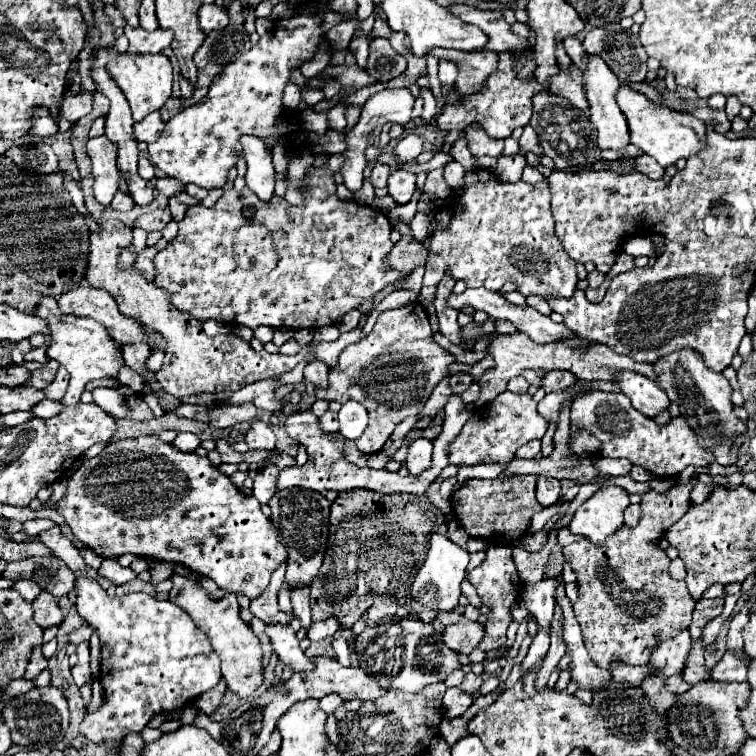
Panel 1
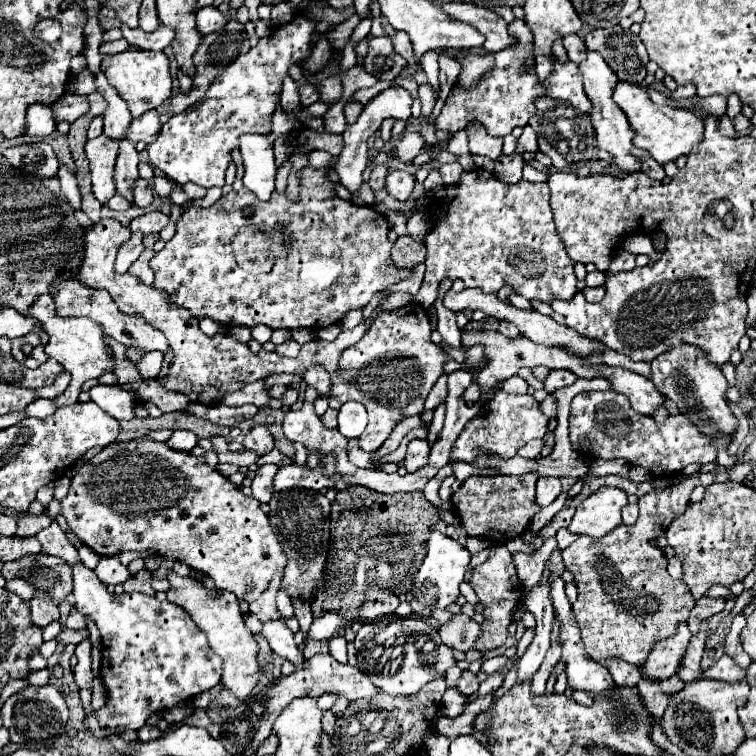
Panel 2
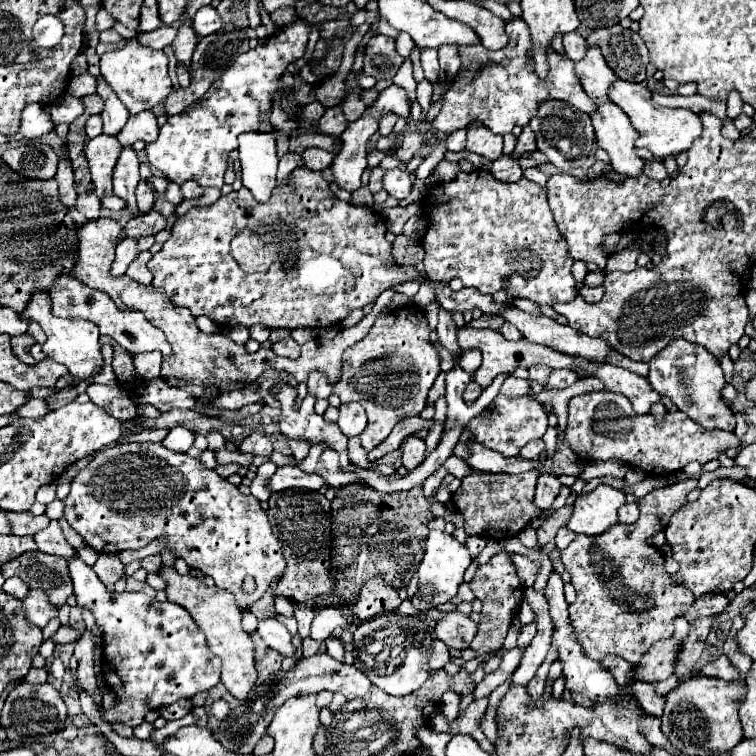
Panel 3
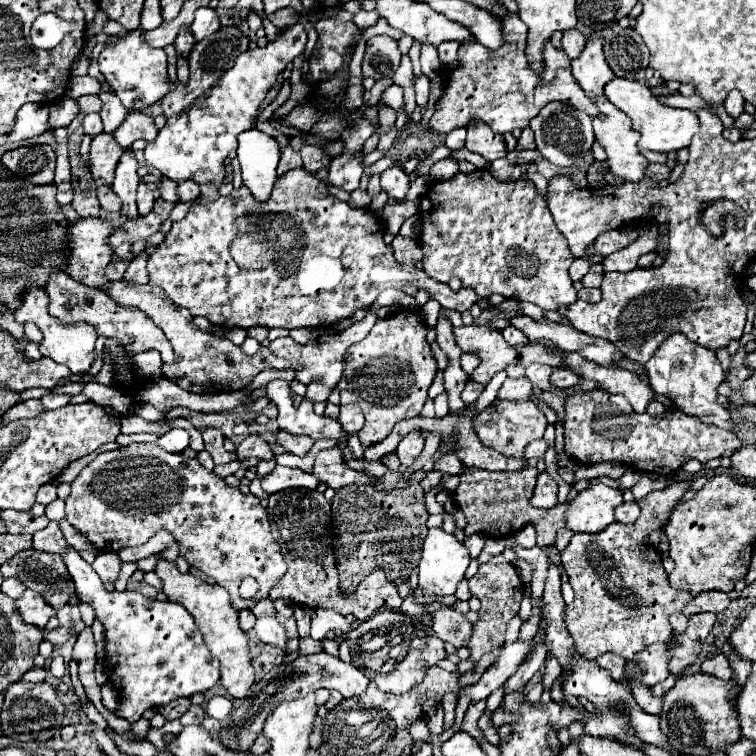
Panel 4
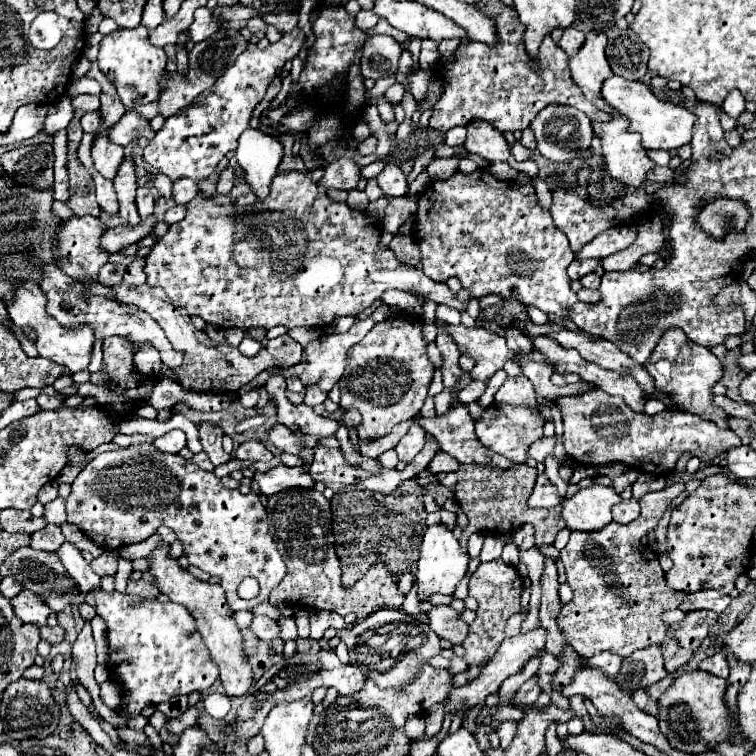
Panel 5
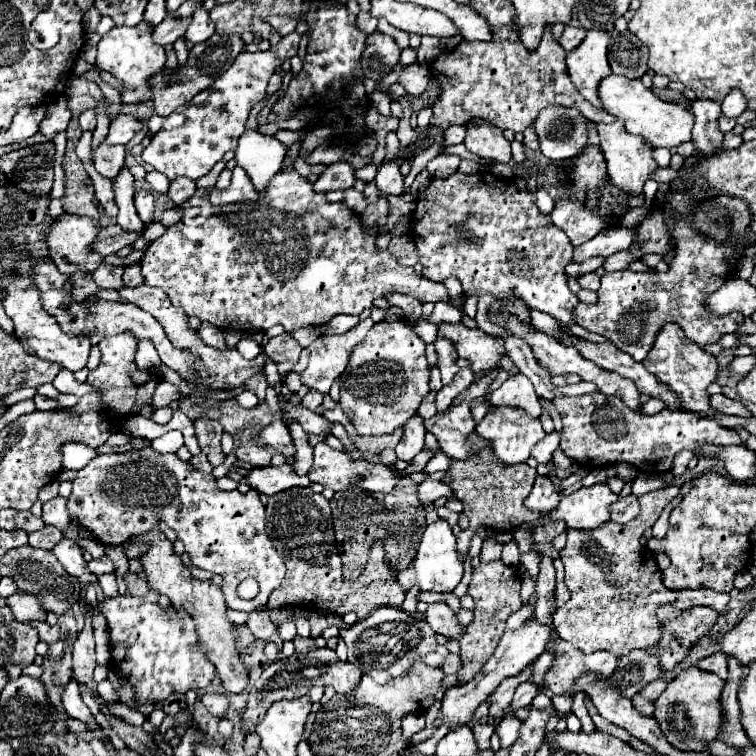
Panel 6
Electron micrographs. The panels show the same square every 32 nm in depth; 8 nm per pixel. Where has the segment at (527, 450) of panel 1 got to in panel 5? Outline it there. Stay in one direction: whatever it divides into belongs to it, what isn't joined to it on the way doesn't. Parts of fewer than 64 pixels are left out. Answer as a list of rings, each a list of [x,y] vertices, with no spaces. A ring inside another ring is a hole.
[[[554,434],[554,436],[544,436],[540,442],[536,442],[536,444],[530,448],[530,458],[538,460],[538,462],[544,462],[546,456],[554,450],[556,440],[558,440],[556,434]]]

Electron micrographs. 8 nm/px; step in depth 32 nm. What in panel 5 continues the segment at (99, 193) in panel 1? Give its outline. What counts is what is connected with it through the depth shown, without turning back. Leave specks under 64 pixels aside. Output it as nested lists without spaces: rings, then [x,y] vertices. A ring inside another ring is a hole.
[[[100,136],[92,146],[94,168],[108,180],[112,180],[124,160],[124,148],[108,142],[108,136]]]

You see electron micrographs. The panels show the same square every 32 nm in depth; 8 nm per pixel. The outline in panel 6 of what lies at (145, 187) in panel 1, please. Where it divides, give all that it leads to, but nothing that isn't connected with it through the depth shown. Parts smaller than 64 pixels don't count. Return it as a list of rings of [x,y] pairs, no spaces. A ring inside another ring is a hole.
[[[140,190],[134,196],[134,204],[138,210],[138,216],[144,224],[152,222],[152,214],[154,214],[154,196],[150,190]]]

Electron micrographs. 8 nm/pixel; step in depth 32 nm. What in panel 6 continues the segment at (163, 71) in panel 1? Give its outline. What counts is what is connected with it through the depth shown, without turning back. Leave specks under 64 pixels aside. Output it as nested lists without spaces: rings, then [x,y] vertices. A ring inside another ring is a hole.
[[[142,20],[140,24],[136,26],[114,26],[110,32],[106,32],[102,36],[102,40],[98,42],[98,56],[96,56],[96,66],[100,70],[106,70],[110,74],[114,74],[122,84],[124,84],[124,90],[122,90],[122,98],[126,104],[140,104],[140,102],[146,102],[152,98],[152,94],[130,94],[134,90],[140,90],[140,92],[148,92],[150,90],[150,84],[148,84],[148,78],[164,66],[166,62],[166,54],[164,54],[164,46],[158,46],[154,44],[154,38],[152,38],[152,32],[154,32],[154,26],[148,24],[146,20]]]

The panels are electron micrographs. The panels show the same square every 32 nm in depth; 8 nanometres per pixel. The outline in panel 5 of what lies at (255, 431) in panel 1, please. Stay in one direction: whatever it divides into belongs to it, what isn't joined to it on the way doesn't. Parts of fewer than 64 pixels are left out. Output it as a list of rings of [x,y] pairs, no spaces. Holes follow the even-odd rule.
[[[246,440],[236,450],[238,460],[250,460],[250,462],[270,462],[272,452],[258,440]]]

